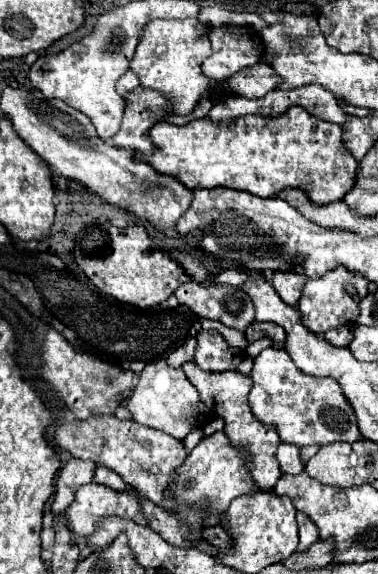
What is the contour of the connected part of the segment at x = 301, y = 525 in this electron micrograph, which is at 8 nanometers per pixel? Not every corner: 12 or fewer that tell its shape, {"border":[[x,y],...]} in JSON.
{"border":[[296,513],[298,551],[318,541],[316,525],[304,513]]}

